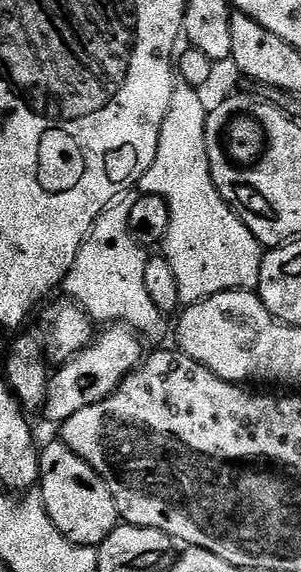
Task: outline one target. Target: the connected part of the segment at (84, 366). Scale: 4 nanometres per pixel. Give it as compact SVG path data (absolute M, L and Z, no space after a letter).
M112 324L93 337L92 343L82 352L78 352L68 362L59 367L60 370L48 379L48 391L44 397L42 414L55 424L63 424L74 416L74 412L82 412L90 404L98 404L98 400L106 400L120 387L121 382L140 365L145 357L145 343L135 330L123 324Z

